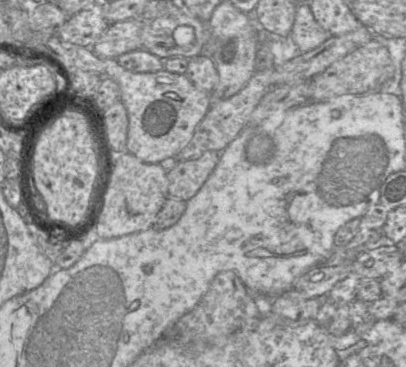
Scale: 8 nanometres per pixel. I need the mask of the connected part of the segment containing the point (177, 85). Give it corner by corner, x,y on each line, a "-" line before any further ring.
103,59
105,76
113,79
120,87
120,100
128,115
128,133
126,151
142,162
159,164
175,158
190,142
197,126
205,117
211,106
211,93
197,88
185,74
172,73
167,70
157,72
131,72
120,66
116,59

